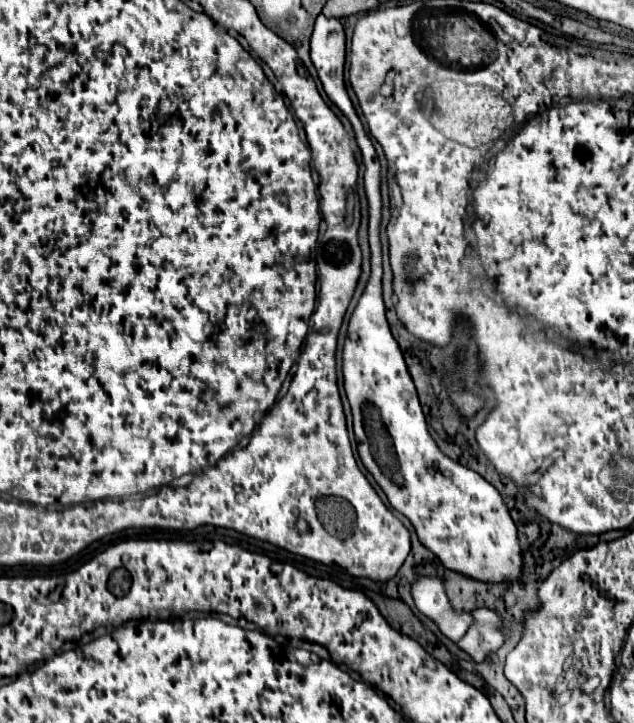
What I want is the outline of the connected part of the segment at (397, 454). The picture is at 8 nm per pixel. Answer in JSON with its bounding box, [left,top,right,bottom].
[311,16,521,586]

